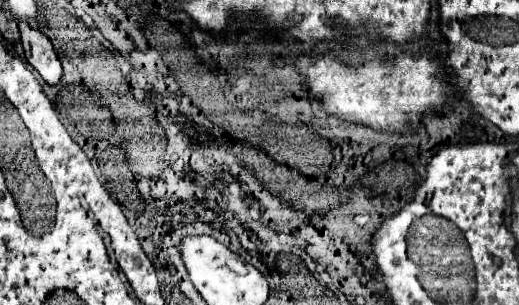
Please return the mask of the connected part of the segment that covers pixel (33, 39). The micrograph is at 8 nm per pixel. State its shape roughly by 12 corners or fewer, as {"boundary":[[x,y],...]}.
{"boundary":[[20,21],[26,61],[50,85],[62,65],[50,39]]}

